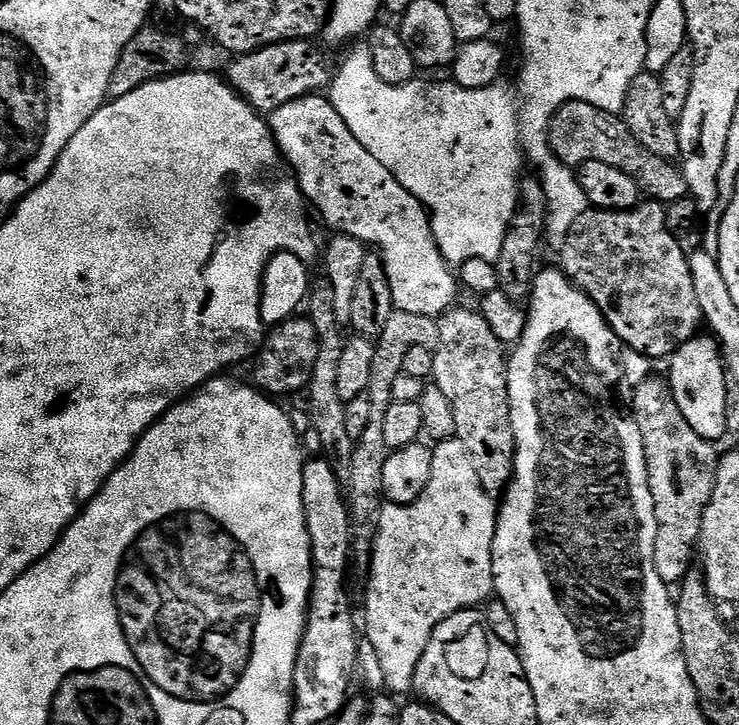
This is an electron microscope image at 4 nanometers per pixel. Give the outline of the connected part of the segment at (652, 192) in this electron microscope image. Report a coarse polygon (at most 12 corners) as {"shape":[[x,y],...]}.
{"shape":[[571,100],[548,145],[573,170],[602,162],[649,201],[688,196],[688,177],[650,154],[619,115]]}

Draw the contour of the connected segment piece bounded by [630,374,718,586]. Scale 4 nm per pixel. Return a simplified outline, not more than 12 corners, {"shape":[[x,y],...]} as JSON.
{"shape":[[667,379],[630,411],[654,498],[654,570],[676,586],[694,564],[718,451]]}

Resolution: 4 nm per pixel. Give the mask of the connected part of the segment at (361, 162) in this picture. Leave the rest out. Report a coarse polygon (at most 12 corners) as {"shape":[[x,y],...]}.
{"shape":[[327,95],[270,114],[333,233],[384,264],[395,311],[439,318],[458,280],[428,209]]}

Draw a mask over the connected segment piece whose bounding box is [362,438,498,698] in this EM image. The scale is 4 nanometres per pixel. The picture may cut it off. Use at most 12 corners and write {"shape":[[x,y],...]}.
{"shape":[[466,446],[381,507],[362,632],[393,697],[493,595],[497,515]]}

